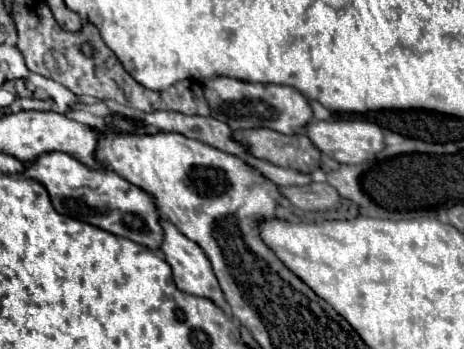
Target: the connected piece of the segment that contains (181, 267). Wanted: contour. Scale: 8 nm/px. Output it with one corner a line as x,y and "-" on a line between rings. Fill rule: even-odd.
160,217
160,225
164,229
164,241
160,245
160,251
164,253
166,263
172,267
172,277
174,277
176,287
184,293
212,299
212,301
216,301
216,305
222,307
224,305
224,293
222,293
220,285
216,281
216,275
214,275
214,271
210,267
210,261
204,255
204,251
194,241
188,241
188,237
184,237
168,219

